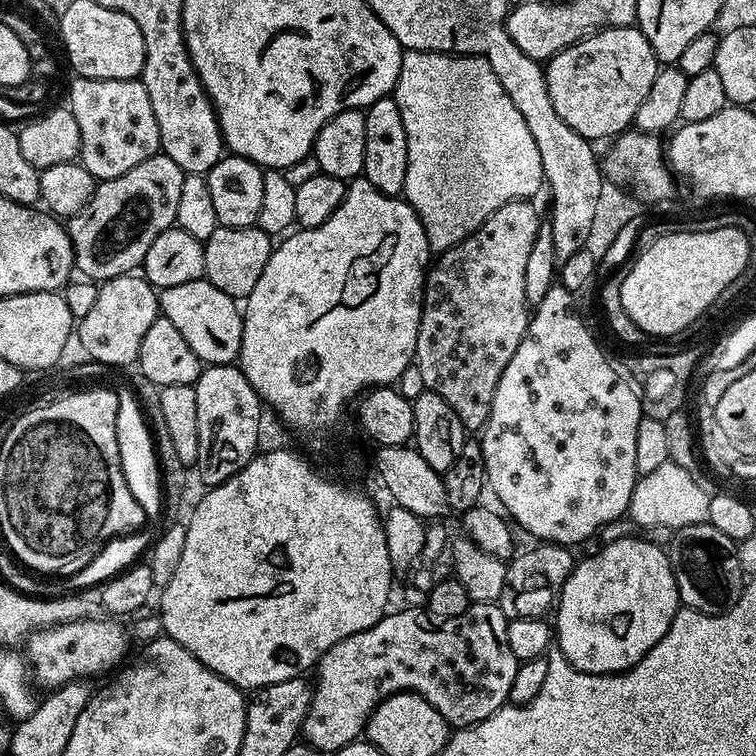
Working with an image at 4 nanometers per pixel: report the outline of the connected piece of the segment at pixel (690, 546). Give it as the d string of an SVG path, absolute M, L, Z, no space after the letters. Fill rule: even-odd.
M709 523L687 525L684 528L675 529L671 536L672 541L666 544L666 551L680 591L681 605L692 608L696 612L704 612L707 616L720 616L723 612L731 610L744 592L746 583L746 574L738 562L736 553L737 541L726 538L726 534L718 530L718 526Z

